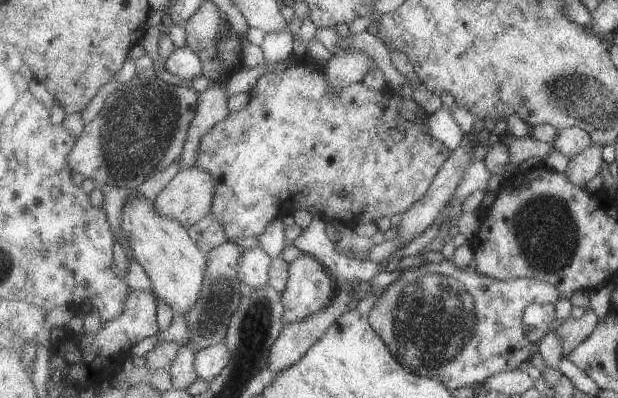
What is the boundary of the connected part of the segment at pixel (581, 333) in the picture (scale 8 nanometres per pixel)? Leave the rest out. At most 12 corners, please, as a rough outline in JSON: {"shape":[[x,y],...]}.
{"shape":[[590,310],[579,319],[571,316],[558,328],[566,356],[571,355],[600,321]]}

